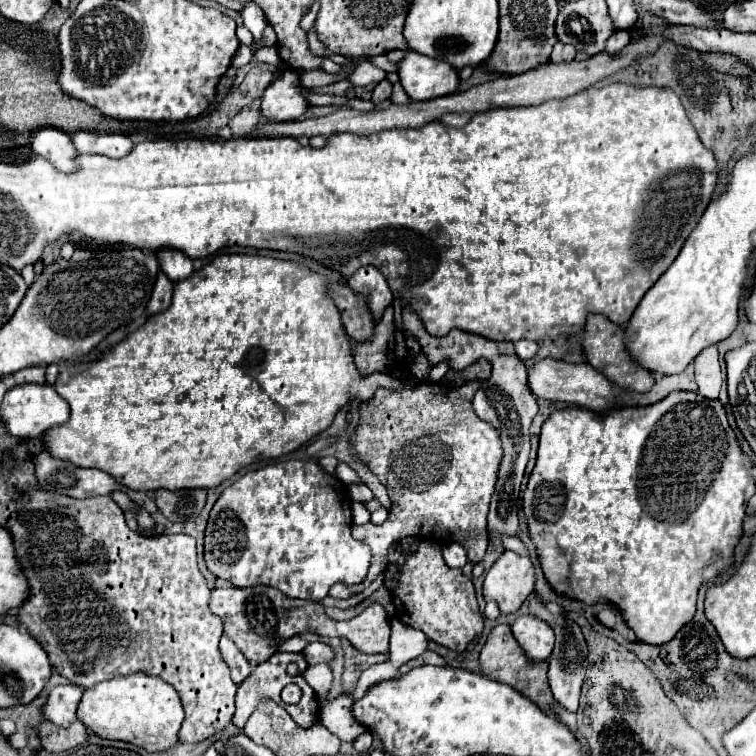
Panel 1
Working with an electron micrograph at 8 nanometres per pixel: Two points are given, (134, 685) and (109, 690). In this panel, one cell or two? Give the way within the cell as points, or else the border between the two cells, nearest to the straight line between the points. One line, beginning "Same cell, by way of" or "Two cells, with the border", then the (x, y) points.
Same cell, by way of (124, 692)

